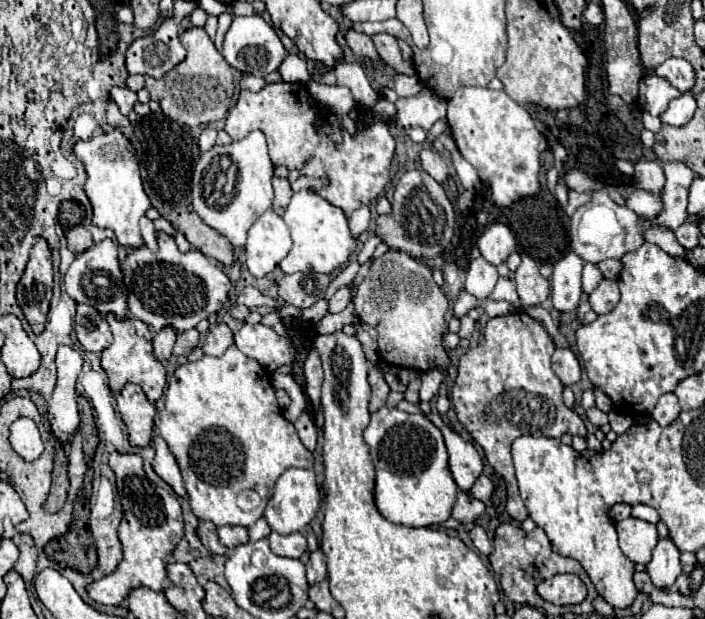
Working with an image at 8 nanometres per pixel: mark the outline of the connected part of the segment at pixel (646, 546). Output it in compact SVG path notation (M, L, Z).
M628 517L628 519L616 523L616 531L618 531L620 549L624 551L624 555L628 559L632 559L634 563L648 565L654 545L660 539L656 525L646 523L642 519Z

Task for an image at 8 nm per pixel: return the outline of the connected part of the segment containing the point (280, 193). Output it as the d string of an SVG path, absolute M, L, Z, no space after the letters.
M274 177L272 179L272 185L274 185L274 203L272 203L272 209L282 215L286 205L290 203L290 197L292 197L292 189L290 189L290 183L288 179L280 179L280 177Z

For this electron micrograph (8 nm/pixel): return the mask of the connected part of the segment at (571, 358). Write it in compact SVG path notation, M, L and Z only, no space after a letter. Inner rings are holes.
M556 347L554 355L552 355L552 369L554 369L554 373L560 377L560 381L564 385L564 404L568 408L573 408L575 397L571 387L574 383L580 381L580 375L582 375L576 355L570 349L566 349L566 347Z

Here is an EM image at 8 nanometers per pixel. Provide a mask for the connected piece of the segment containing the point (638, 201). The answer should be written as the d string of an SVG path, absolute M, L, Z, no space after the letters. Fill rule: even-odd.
M636 189L628 199L626 199L626 205L638 213L640 217L656 217L660 211L662 211L662 199L652 195L652 193L646 193L642 189Z

